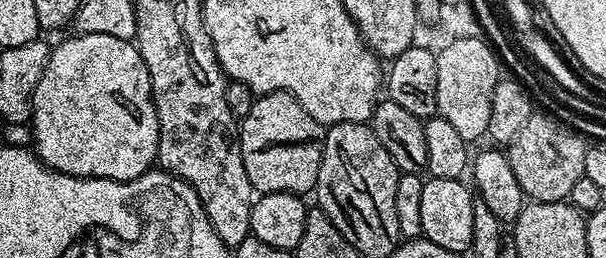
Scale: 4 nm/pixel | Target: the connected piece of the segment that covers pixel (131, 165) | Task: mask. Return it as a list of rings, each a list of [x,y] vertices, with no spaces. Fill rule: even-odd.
[[[79,34],[74,38],[66,38],[59,46],[50,51],[50,59],[42,73],[40,84],[30,101],[30,121],[28,123],[34,132],[32,149],[38,159],[50,170],[58,170],[61,174],[71,174],[77,178],[111,178],[117,182],[131,182],[146,173],[155,165],[158,156],[158,109],[154,106],[154,93],[150,91],[148,68],[140,56],[137,45],[133,41],[125,42],[116,36],[103,34]]]

